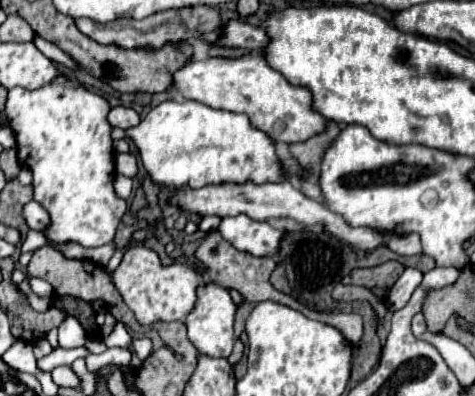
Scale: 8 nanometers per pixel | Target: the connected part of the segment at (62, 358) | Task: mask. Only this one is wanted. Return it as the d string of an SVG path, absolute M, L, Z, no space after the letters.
M53 328L53 332L49 332L47 340L53 342L53 352L37 362L39 368L55 368L55 366L59 366L59 364L63 364L63 362L73 362L73 360L85 358L85 356L89 354L89 350L87 350L85 346L81 346L81 348L71 348L71 350L61 348L61 346L59 346L59 340L57 340L57 330L55 330L55 328Z

